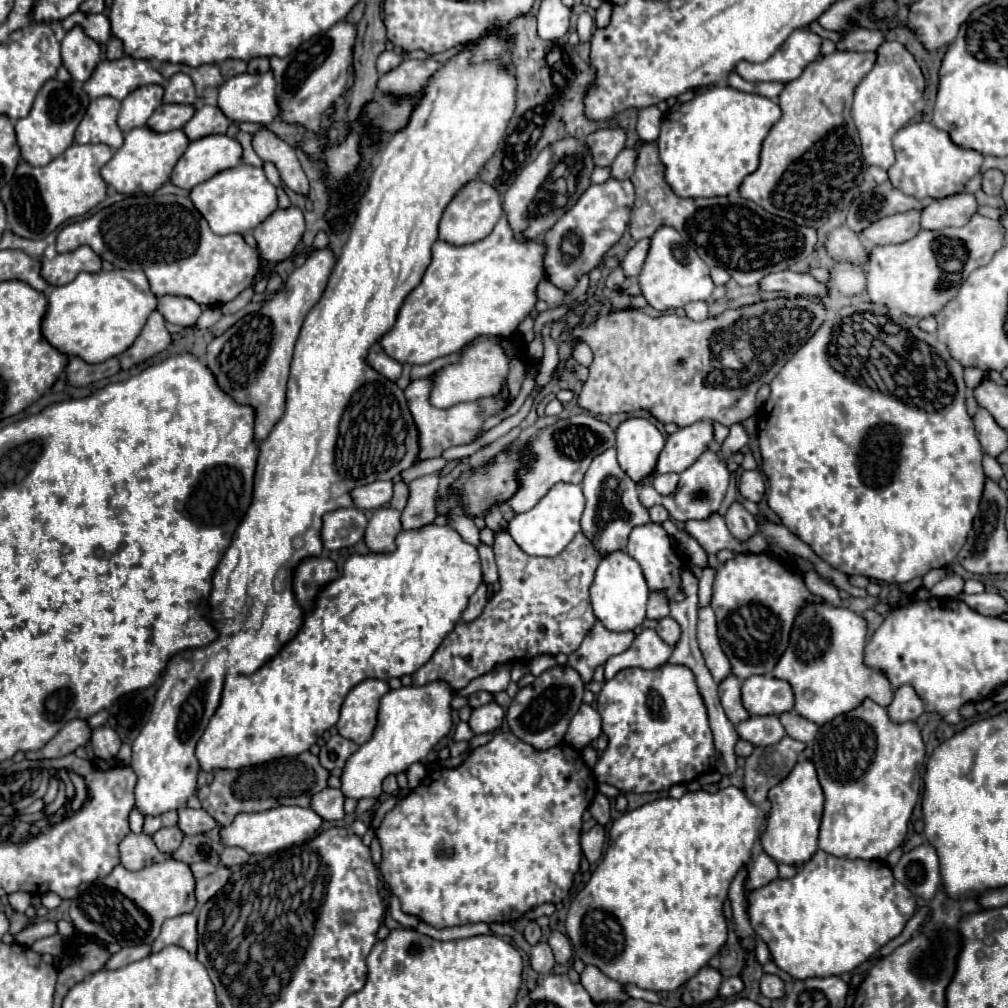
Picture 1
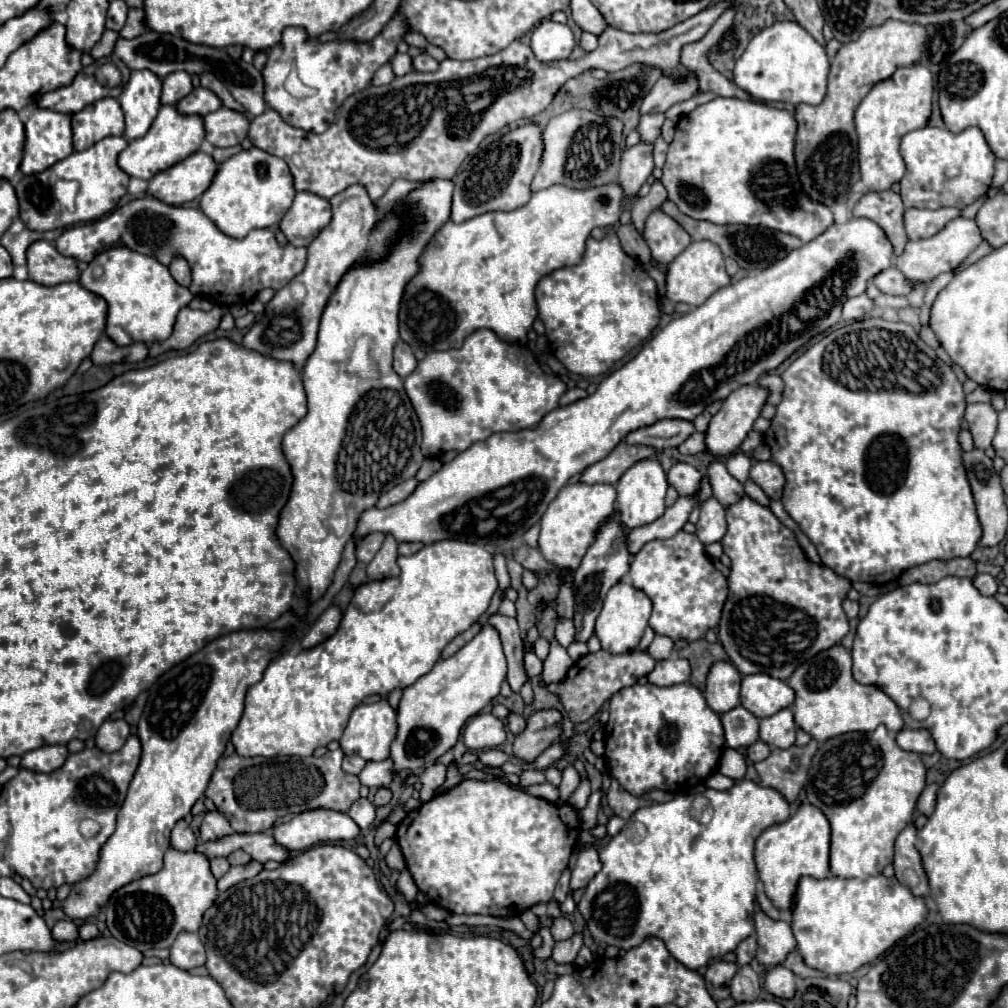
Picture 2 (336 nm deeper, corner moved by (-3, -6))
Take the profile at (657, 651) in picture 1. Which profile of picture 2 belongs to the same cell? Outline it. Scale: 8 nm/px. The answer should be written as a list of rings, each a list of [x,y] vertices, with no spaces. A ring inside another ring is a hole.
[[[667,658],[667,660],[659,660],[655,670],[647,678],[655,686],[673,686],[673,684],[689,682],[689,672],[691,672],[691,666],[687,660]]]

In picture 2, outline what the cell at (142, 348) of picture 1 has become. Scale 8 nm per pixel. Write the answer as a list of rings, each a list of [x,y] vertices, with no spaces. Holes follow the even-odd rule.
[[[215,304],[209,312],[183,308],[177,316],[173,334],[167,340],[159,342],[157,348],[149,348],[149,354],[159,356],[167,350],[187,350],[197,338],[213,332],[227,312],[229,312],[229,308],[221,306],[221,304]]]

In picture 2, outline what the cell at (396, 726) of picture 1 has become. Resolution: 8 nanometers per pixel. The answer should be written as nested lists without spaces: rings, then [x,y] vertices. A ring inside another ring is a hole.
[[[485,624],[465,648],[447,660],[439,660],[425,676],[405,688],[397,712],[399,732],[391,746],[395,772],[415,772],[435,764],[439,756],[455,746],[463,724],[499,694],[505,676],[507,660],[499,632],[491,624]]]

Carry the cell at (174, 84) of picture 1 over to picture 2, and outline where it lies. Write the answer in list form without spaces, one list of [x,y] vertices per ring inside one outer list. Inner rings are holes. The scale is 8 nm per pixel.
[[[171,72],[163,80],[163,92],[161,92],[161,104],[177,104],[183,96],[187,96],[193,90],[191,76],[187,72]]]

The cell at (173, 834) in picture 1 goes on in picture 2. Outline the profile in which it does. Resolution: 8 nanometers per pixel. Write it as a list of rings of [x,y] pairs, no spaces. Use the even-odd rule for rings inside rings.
[[[179,820],[175,824],[175,828],[171,830],[171,846],[177,850],[195,850],[197,844],[199,844],[199,840],[191,832],[189,824],[185,820]]]

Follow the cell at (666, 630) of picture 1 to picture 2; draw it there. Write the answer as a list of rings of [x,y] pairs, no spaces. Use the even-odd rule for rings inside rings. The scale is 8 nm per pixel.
[[[655,636],[655,640],[649,646],[649,656],[653,656],[653,660],[665,660],[671,658],[673,654],[673,640],[667,636]]]

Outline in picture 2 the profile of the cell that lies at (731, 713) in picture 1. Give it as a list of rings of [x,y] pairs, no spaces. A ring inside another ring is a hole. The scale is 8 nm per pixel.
[[[743,706],[721,714],[727,748],[747,748],[759,740],[759,718]]]

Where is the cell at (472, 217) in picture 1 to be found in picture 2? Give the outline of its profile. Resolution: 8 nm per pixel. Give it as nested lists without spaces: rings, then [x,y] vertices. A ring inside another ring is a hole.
[[[527,122],[525,126],[507,132],[497,142],[477,152],[471,158],[469,166],[453,178],[455,192],[453,192],[451,220],[465,222],[473,216],[491,210],[515,210],[523,206],[531,198],[529,186],[541,164],[541,152],[543,152],[541,136],[543,136],[541,126],[535,122]]]

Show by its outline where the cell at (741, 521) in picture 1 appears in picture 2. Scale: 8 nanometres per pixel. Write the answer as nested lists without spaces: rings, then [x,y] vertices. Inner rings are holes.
[[[713,460],[707,468],[707,478],[709,478],[709,484],[711,484],[711,490],[713,490],[713,498],[717,498],[723,506],[729,506],[729,504],[735,504],[737,500],[741,500],[741,496],[745,494],[743,492],[743,484],[739,480],[735,480],[725,464],[721,460]]]

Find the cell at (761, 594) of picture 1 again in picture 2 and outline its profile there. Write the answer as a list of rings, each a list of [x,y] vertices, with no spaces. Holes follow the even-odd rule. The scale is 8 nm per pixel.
[[[743,496],[737,504],[727,506],[727,524],[729,528],[721,542],[723,552],[731,558],[731,572],[729,598],[719,624],[719,642],[741,674],[761,672],[787,680],[799,664],[813,658],[817,652],[839,644],[849,632],[847,616],[841,604],[851,590],[851,580],[837,576],[825,564],[811,562],[805,550],[799,546],[795,532],[783,526],[769,506],[761,506],[749,496]]]

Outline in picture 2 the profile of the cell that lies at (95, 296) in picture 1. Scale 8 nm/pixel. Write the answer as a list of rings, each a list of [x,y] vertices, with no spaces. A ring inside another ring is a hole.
[[[109,248],[95,256],[95,260],[83,270],[81,286],[103,296],[109,304],[107,316],[107,336],[115,344],[133,344],[133,342],[161,342],[171,336],[177,312],[185,308],[193,294],[189,288],[177,284],[169,274],[169,268],[163,266],[157,258],[133,252],[131,248]]]

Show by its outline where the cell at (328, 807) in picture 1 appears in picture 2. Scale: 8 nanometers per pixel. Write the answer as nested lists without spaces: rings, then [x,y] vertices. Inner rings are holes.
[[[359,798],[349,808],[349,816],[357,822],[359,828],[369,828],[375,820],[375,806],[367,798]]]

